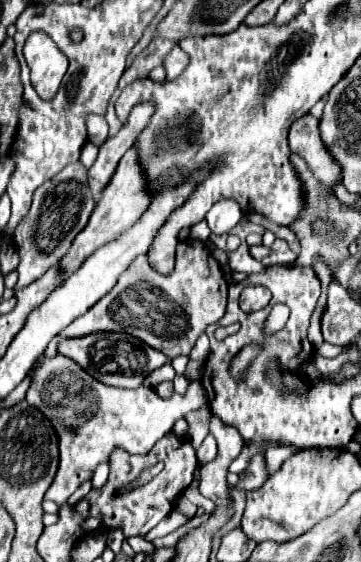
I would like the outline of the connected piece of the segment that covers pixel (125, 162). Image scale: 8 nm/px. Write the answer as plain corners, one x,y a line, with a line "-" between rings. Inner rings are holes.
129,149
121,157
121,161
117,165
111,181
103,187
101,199
95,205
93,213
91,213
91,221
87,223
87,227
83,229
83,233
79,233
79,237
75,237
71,249
59,261
59,273
63,277
61,281
65,281
71,273
75,273
83,265
83,261
89,255
93,255
99,247
115,241
127,229
131,229
131,225
135,225
135,221
139,221
139,215
143,215
147,207
149,207
149,193
147,193
147,187
145,187
145,181
143,181
143,173
141,173
139,163
135,159
135,149

